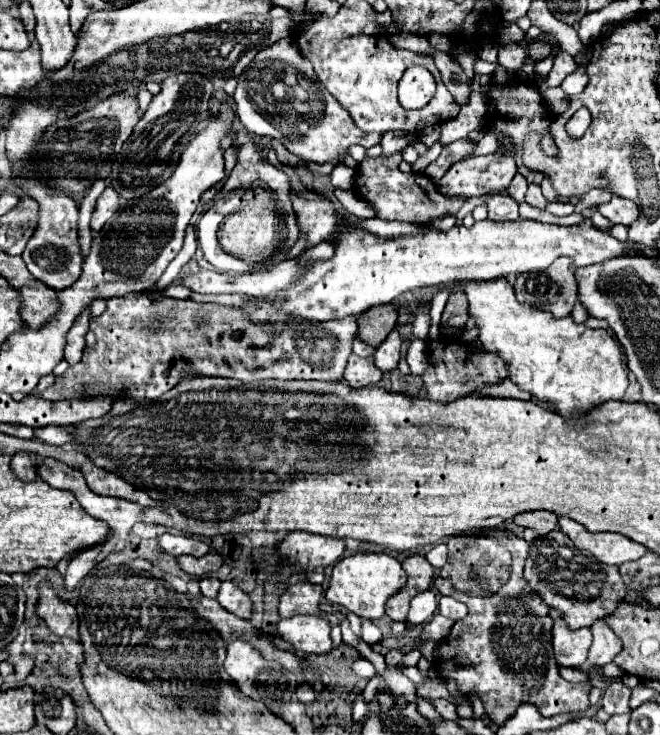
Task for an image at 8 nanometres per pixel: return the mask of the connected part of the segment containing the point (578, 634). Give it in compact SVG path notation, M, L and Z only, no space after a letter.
M562 618L554 620L552 646L554 646L554 658L560 666L580 668L586 662L590 644L592 644L590 628L570 630Z

